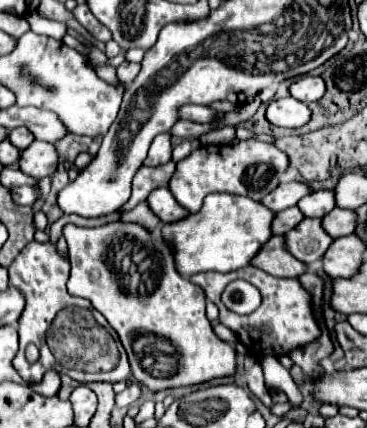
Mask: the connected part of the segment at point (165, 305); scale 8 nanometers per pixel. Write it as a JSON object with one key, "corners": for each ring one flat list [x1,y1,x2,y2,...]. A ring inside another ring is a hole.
{"corners":[[115,221,93,229,65,225,63,237,67,239,69,257,71,257,71,277,67,281,69,293,89,299,91,305,99,313,103,313,109,325,117,331,129,355,133,377,141,385,157,393,173,387,199,385,221,377,233,377,237,373,237,353,233,345,221,341,215,335,205,315,205,293,201,293,197,285,193,285,189,279,181,277,175,271,173,251,161,241,159,235,141,229,141,225],[141,335,143,341,147,339,149,347,141,347,141,353,135,353,135,349,139,349,139,343,135,345,135,339]]}

